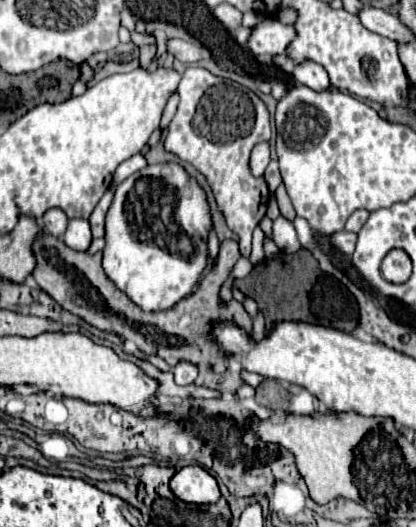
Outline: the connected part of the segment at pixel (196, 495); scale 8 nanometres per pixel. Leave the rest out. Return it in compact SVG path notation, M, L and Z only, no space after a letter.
M185 466L171 478L171 492L189 504L211 504L219 500L217 480L201 466Z

